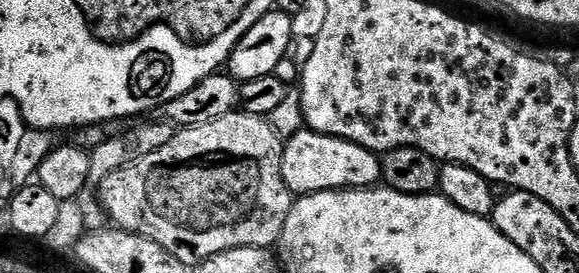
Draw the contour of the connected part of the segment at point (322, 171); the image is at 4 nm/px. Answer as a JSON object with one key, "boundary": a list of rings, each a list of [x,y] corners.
{"boundary":[[[301,128],[292,138],[286,139],[281,176],[295,196],[326,190],[365,190],[374,187],[382,179],[383,164],[380,155],[374,150],[367,150],[344,138]]]}

